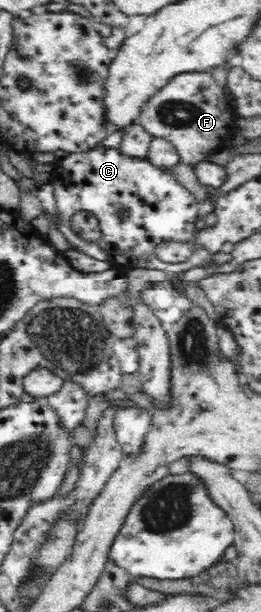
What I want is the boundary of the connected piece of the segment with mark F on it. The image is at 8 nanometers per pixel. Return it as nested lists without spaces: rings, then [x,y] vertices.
[[[210,71],[181,73],[172,77],[156,96],[145,104],[136,123],[152,138],[170,141],[176,148],[179,161],[193,166],[199,161],[209,160],[216,149],[230,146],[234,133],[235,114],[230,111],[228,90],[218,84]]]

